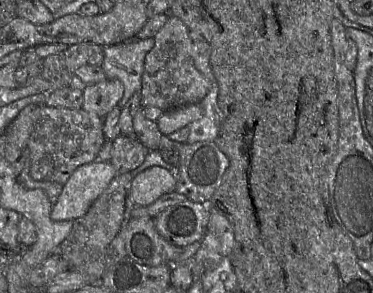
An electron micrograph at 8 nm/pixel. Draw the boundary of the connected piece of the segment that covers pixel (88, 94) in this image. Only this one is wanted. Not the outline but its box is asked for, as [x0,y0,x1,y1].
[82,78,123,118]

